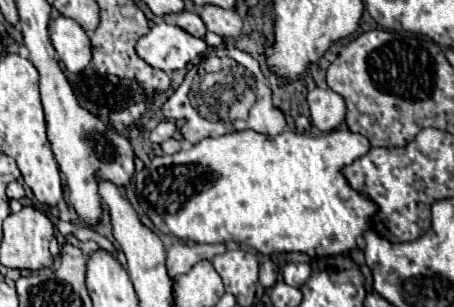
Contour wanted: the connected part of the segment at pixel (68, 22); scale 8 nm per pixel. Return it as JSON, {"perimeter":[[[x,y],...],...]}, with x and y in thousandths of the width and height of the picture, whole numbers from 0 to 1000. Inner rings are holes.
{"perimeter":[[[126,55],[112,68],[108,94],[112,140],[126,166],[130,199],[148,218],[148,231],[183,238],[183,225],[196,218],[205,186],[200,134],[183,88],[152,55]]]}

